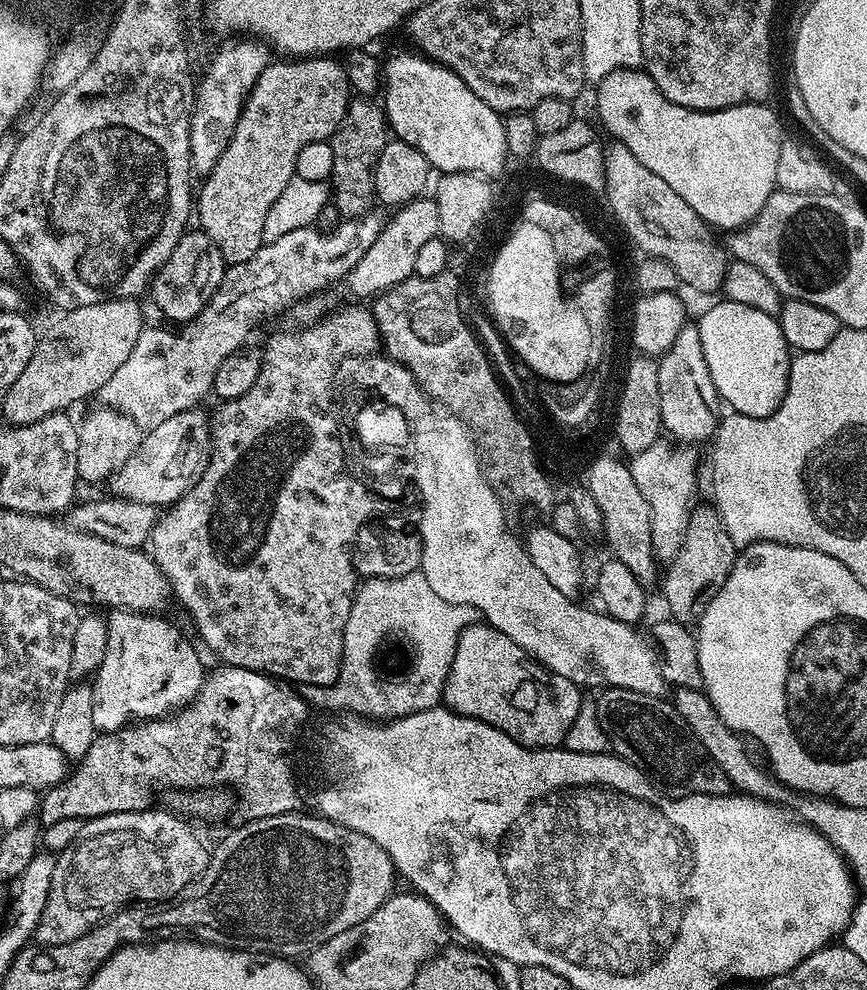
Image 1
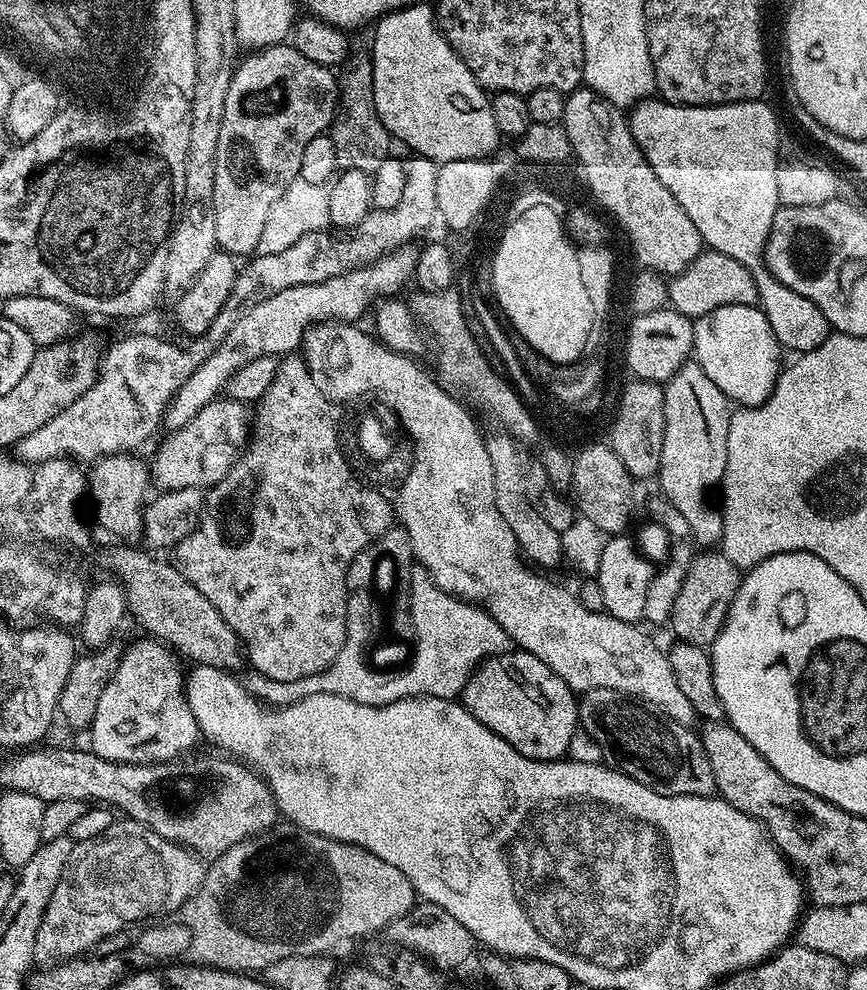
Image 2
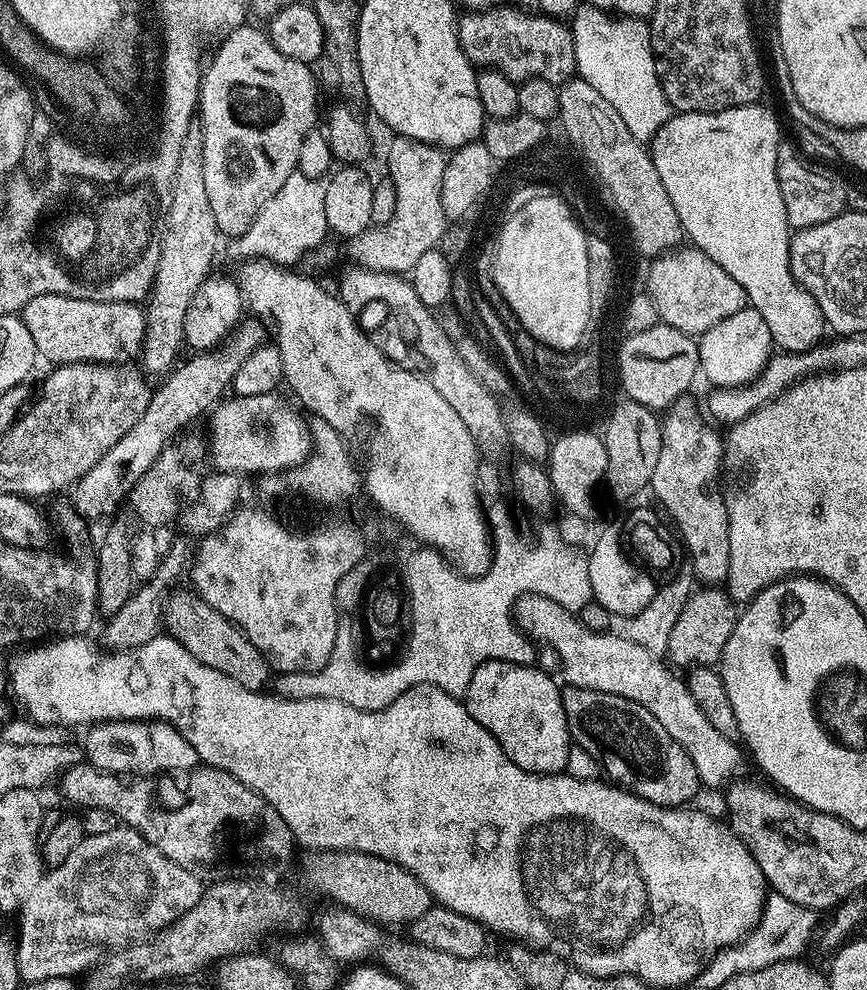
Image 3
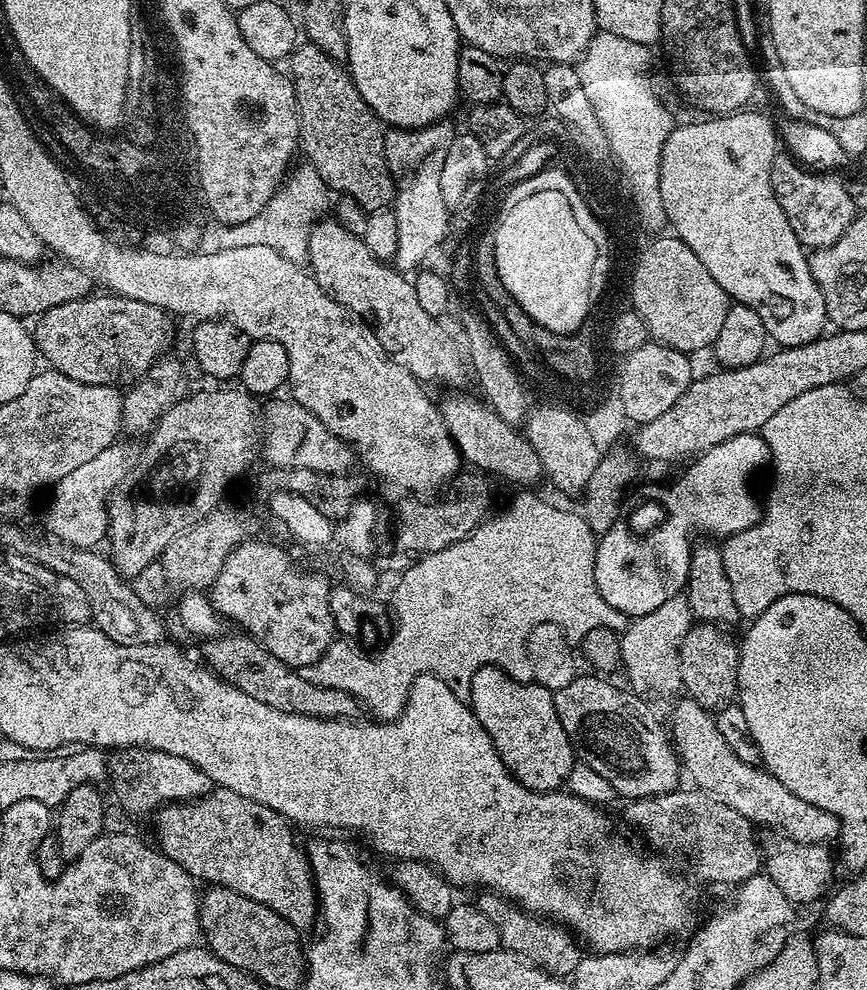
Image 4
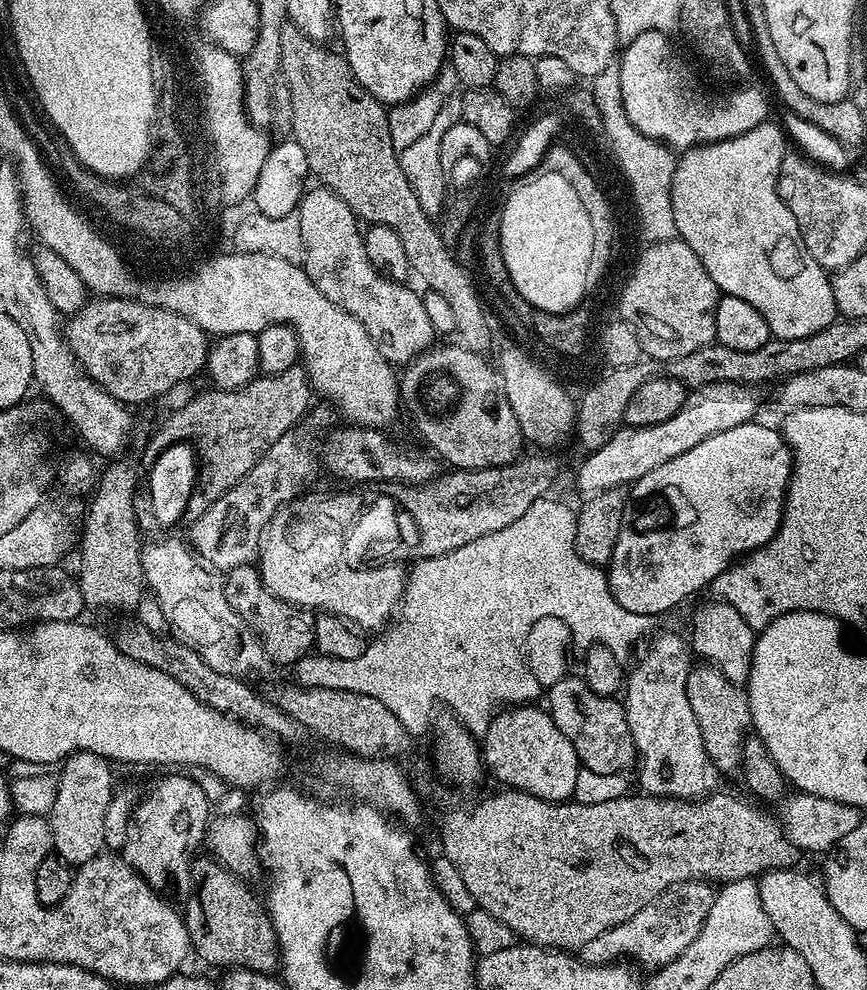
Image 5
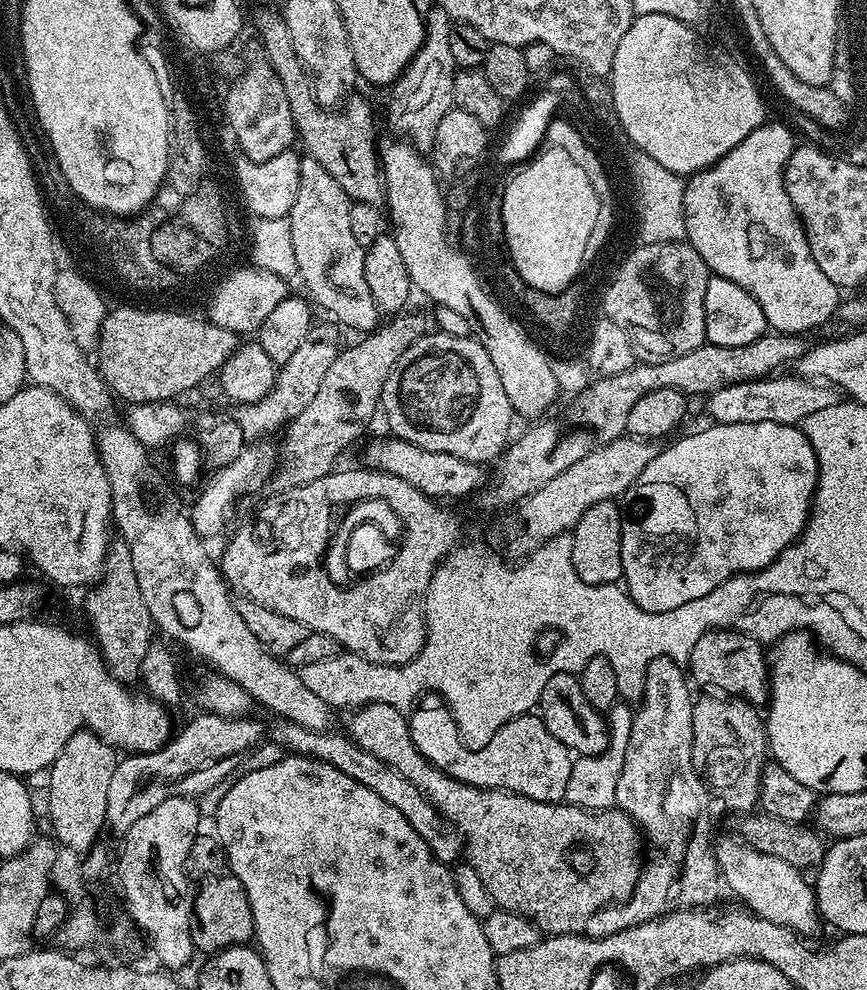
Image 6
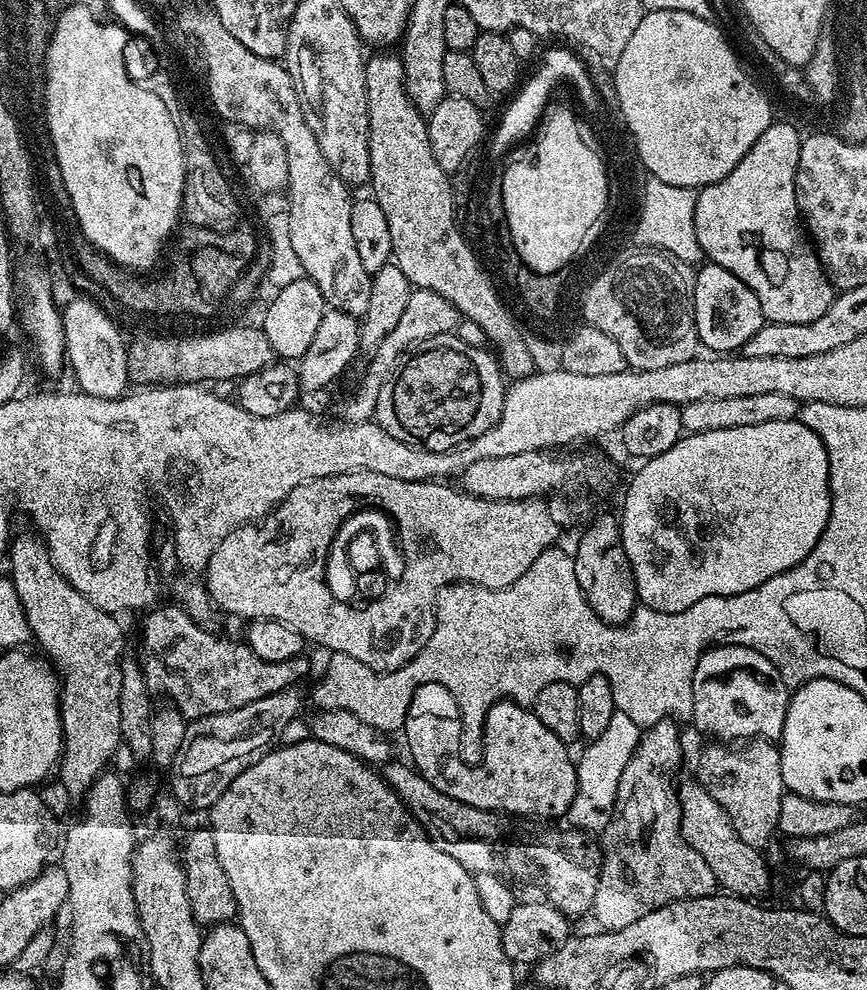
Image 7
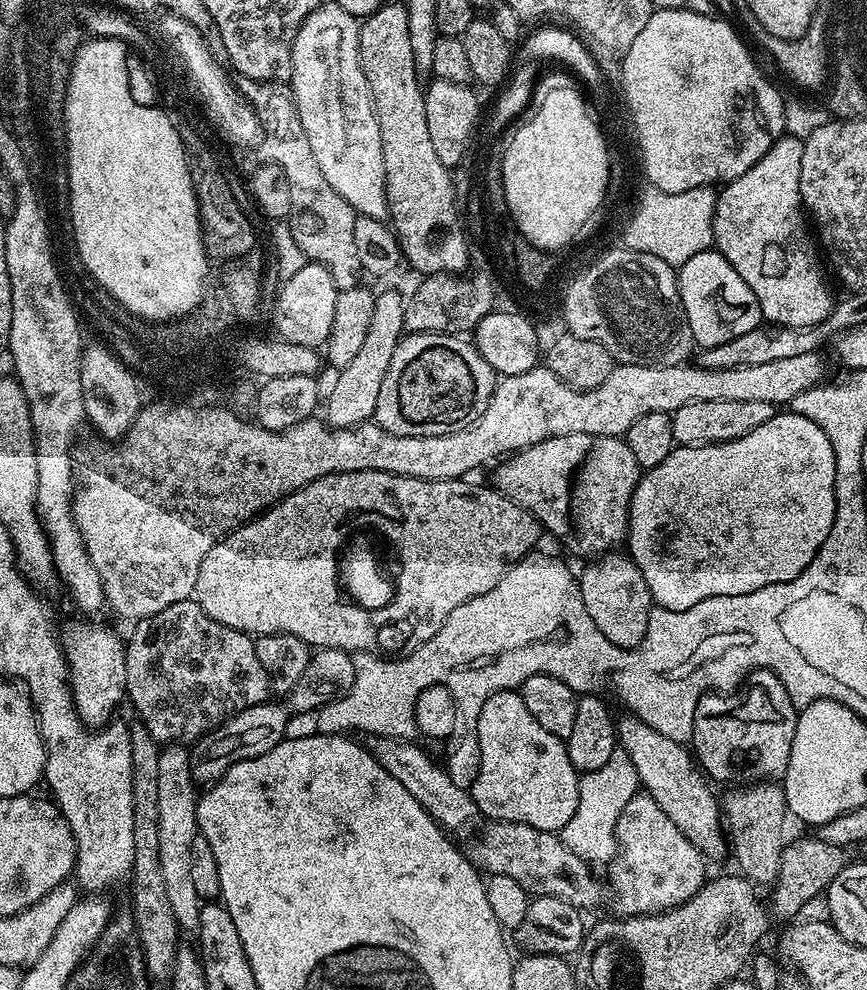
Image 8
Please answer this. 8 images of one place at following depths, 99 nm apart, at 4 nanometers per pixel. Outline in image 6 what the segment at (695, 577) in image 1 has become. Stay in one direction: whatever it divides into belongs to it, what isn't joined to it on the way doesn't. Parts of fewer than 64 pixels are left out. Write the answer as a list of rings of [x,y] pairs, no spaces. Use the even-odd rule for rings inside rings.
[[[708,694],[695,697],[692,706],[694,718],[694,746],[692,761],[708,791],[732,812],[748,814],[759,805],[760,779],[769,759],[768,729],[757,705],[727,694]]]

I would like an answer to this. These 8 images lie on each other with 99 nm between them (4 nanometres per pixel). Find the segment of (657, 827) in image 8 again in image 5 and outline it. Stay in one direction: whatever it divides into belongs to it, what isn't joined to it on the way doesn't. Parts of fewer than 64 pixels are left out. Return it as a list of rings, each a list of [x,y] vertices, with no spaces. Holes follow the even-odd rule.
[[[664,632],[661,636],[651,637],[652,645],[640,656],[640,661],[626,676],[628,697],[623,697],[624,713],[634,738],[638,769],[640,768],[640,784],[649,796],[670,796],[673,798],[703,798],[717,787],[714,769],[704,749],[702,730],[698,726],[698,718],[694,718],[694,710],[690,710],[690,698],[686,698],[686,678],[690,671],[688,656],[690,644],[676,632]],[[687,880],[681,884],[671,884],[662,895],[642,906],[642,910],[634,914],[634,918],[602,930],[598,938],[590,938],[590,942],[580,948],[578,955],[586,964],[611,964],[627,958],[641,969],[660,969],[678,958],[698,936],[716,893],[717,889],[707,880]]]

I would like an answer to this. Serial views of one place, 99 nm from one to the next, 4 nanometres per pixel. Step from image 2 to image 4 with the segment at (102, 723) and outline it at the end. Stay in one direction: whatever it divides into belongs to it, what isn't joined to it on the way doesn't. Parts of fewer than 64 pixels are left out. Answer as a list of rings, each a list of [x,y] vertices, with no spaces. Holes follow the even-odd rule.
[[[121,748],[113,751],[110,756],[111,780],[112,788],[116,791],[115,803],[129,817],[155,813],[161,806],[173,802],[191,802],[207,796],[210,791],[208,776],[202,774],[194,762],[186,762],[186,758],[153,748]]]

